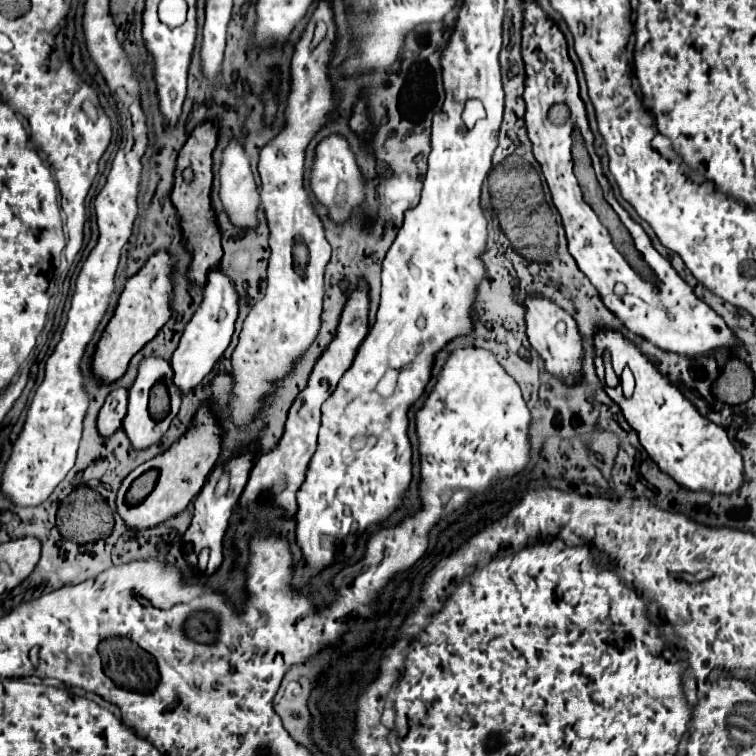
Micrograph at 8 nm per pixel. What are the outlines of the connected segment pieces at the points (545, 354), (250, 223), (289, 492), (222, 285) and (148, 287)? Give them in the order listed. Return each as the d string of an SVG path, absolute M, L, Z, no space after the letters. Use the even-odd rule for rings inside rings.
M528 295L524 301L526 307L526 335L530 345L538 351L548 373L558 375L566 383L576 383L582 367L582 339L576 327L576 321L556 303L542 295Z
M236 141L226 147L222 157L220 201L224 203L226 213L234 225L242 229L256 227L260 195L250 171L248 157Z
M360 283L346 299L346 305L342 309L340 315L340 325L336 329L334 339L328 343L328 347L322 351L322 355L318 357L310 377L308 377L308 385L298 393L298 397L294 399L290 413L288 413L288 421L286 421L286 429L284 435L280 439L280 443L268 451L262 453L258 457L258 461L254 463L248 483L242 491L240 497L240 507L250 505L252 501L256 501L262 493L272 493L276 499L276 505L280 509L284 509L284 513L288 517L292 517L296 513L296 493L300 489L300 485L306 479L306 471L308 471L308 463L316 451L318 445L318 431L320 431L320 407L322 403L334 393L340 377L348 371L348 367L352 365L360 343L364 341L364 337L368 335L368 307L370 307L370 297L368 297L368 285Z
M214 267L208 273L208 281L202 293L202 303L198 305L196 313L186 325L180 345L170 359L174 369L174 383L180 387L182 393L188 393L192 387L196 387L212 371L214 363L222 357L222 353L230 345L236 317L238 317L238 293L234 289L234 283L226 273L220 271L220 267Z
M156 251L144 267L128 279L118 307L114 311L114 317L110 319L108 327L102 333L102 339L98 341L96 353L92 357L92 367L98 379L102 381L114 381L124 375L128 369L130 359L148 343L152 341L158 331L166 325L166 321L172 315L172 269L176 261L168 251Z

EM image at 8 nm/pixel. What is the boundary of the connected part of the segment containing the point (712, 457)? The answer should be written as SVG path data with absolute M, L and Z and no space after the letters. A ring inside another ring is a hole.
M608 327L594 329L594 365L600 381L604 381L604 349L610 349L612 365L618 377L624 367L630 367L634 373L636 387L630 399L622 395L620 385L614 389L604 387L604 391L622 409L628 425L638 433L642 447L648 451L654 463L672 479L676 479L676 483L688 487L690 491L736 491L736 487L740 487L740 483L744 481L744 463L740 453L730 443L724 427L702 417L698 409L682 395L682 391L672 385L630 339L626 339L620 331Z

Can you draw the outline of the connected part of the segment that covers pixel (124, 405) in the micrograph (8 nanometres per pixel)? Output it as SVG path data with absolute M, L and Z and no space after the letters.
M120 387L120 389L110 391L98 415L98 431L104 437L118 431L122 427L122 419L126 417L126 411L128 411L128 389Z

